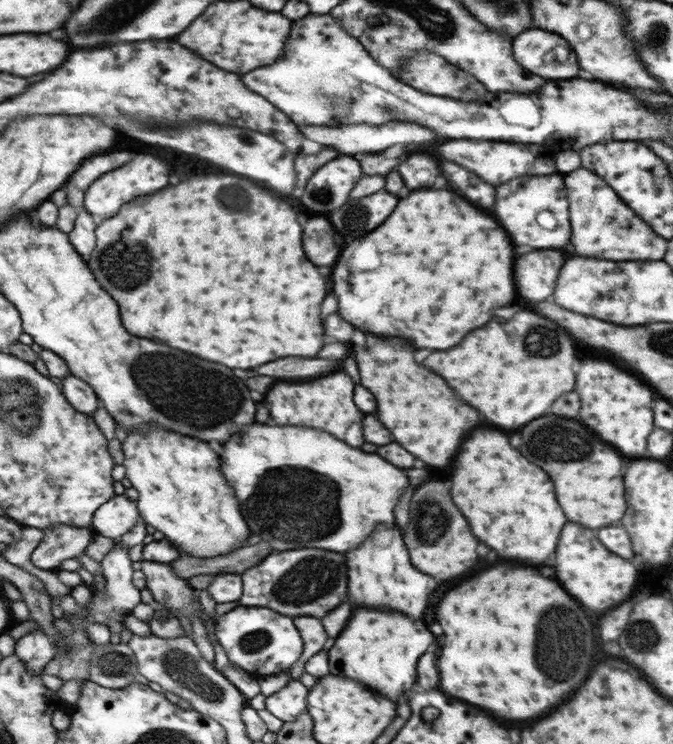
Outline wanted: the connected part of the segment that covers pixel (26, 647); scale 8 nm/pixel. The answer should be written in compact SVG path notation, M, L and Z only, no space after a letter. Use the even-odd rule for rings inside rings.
M33 630L16 641L14 654L25 662L32 674L43 674L55 658L53 639L43 631Z

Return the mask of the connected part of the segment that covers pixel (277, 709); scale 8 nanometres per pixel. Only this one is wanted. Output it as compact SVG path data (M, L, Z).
M299 680L290 682L281 690L265 697L265 710L268 710L275 718L285 722L295 720L295 716L305 710L307 702L307 689Z

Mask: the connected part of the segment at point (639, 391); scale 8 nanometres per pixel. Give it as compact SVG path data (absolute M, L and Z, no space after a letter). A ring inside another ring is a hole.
M587 360L575 376L575 392L581 400L579 420L597 432L603 442L617 446L621 454L631 458L647 458L645 440L653 430L651 424L651 392L629 374L613 368L607 362Z

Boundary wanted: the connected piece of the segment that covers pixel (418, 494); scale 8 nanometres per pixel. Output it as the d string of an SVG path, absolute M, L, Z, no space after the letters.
M433 480L419 486L413 492L409 508L413 510L409 516L409 524L405 526L405 546L409 546L409 554L413 554L411 564L417 570L437 580L449 580L469 572L477 564L477 540L471 536L465 518L449 498L449 482Z

